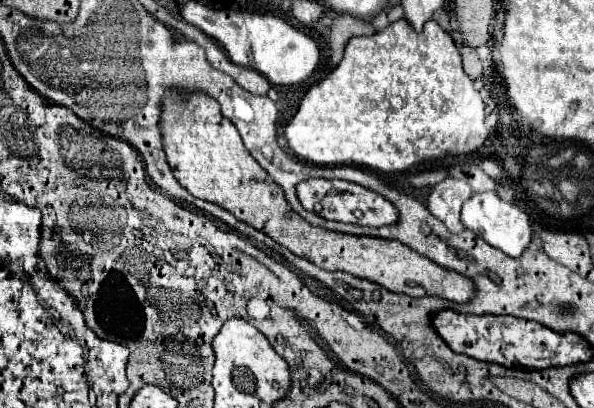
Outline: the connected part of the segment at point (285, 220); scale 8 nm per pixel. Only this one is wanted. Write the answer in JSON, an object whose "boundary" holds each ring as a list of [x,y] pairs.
{"boundary":[[[167,88],[161,98],[159,130],[167,164],[187,192],[229,210],[235,218],[269,234],[277,244],[311,260],[315,266],[321,266],[323,270],[343,270],[411,298],[439,296],[457,304],[473,300],[475,284],[471,278],[433,264],[429,258],[409,250],[409,246],[397,240],[351,236],[305,222],[291,210],[285,194],[279,194],[283,192],[281,186],[277,186],[277,182],[273,182],[273,178],[247,152],[237,128],[223,118],[219,104],[209,94]]]}

